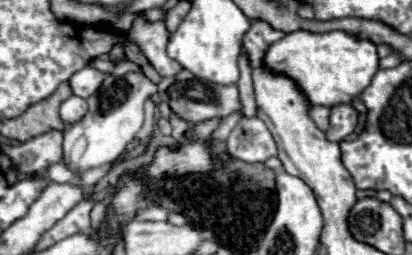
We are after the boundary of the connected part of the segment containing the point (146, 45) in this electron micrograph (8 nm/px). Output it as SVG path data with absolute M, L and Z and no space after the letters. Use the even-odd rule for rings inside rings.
M139 16L135 22L133 22L133 28L131 32L127 34L131 40L135 40L143 54L149 58L151 66L161 74L161 76L175 76L181 66L171 60L165 52L165 46L167 46L167 40L169 40L169 32L165 28L163 22L145 22L143 16Z

